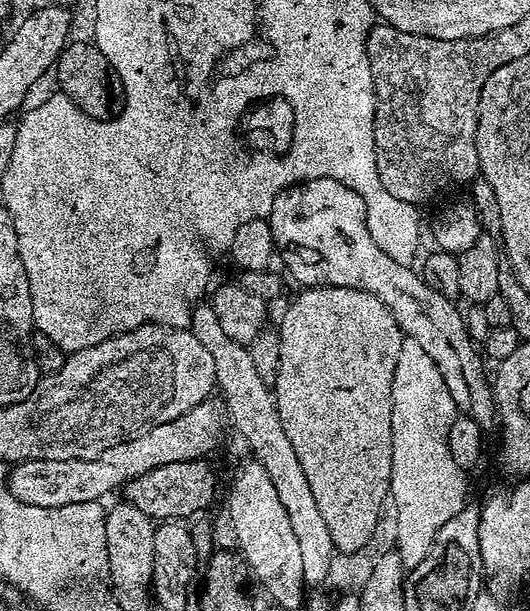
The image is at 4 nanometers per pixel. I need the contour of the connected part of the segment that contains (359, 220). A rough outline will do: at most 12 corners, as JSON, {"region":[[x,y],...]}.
{"region":[[332,178],[274,199],[275,249],[306,288],[380,298],[459,413],[495,427],[463,309],[368,234]]}

